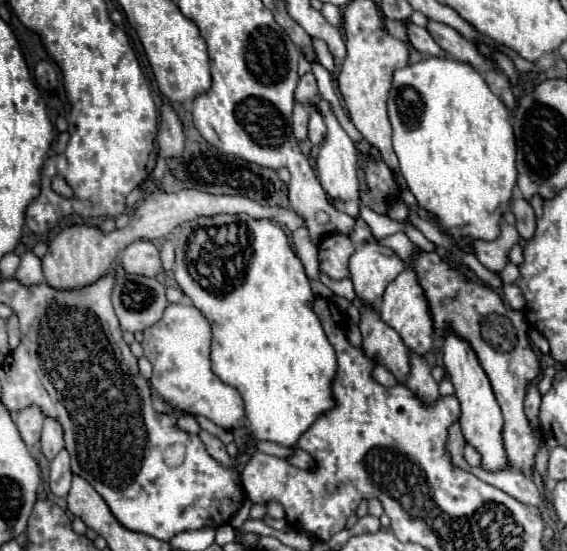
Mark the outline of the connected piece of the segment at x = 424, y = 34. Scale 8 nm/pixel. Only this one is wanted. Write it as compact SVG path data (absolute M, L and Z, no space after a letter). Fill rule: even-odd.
M406 19L404 25L406 25L408 41L414 45L416 51L420 51L424 55L432 55L432 57L442 57L444 55L444 51L436 45L436 41L430 37L430 33L424 27L414 25L410 19Z

